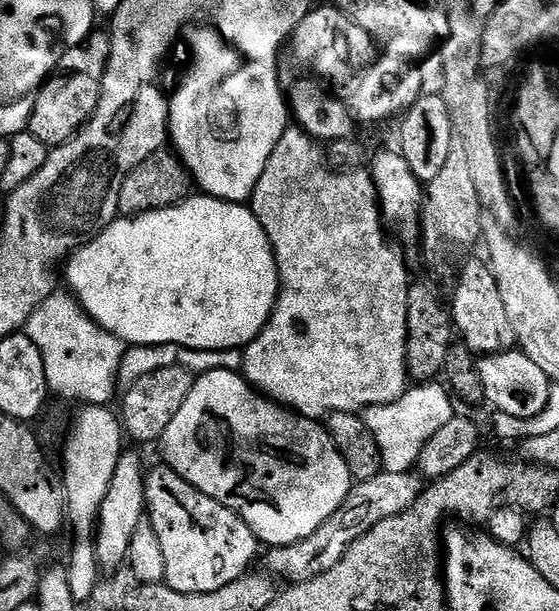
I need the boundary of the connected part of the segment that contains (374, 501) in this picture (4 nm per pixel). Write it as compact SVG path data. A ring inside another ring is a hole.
M382 472L376 474L371 480L356 483L349 490L341 507L314 534L295 544L272 547L265 558L264 569L274 576L286 574L290 578L288 581L293 584L306 582L315 576L323 576L323 572L335 568L335 564L343 560L343 552L347 552L347 548L351 548L351 544L355 544L359 536L371 532L375 524L391 516L399 516L399 512L410 510L416 504L422 489L422 479L413 472L408 474Z

